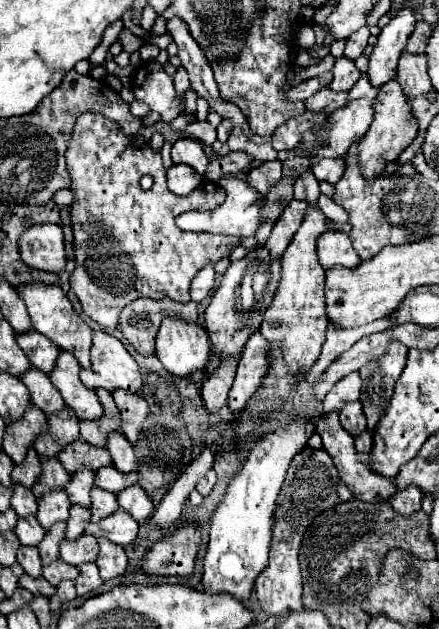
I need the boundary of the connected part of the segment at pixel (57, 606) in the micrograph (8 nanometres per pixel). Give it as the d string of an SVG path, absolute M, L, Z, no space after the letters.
M62 581L58 587L56 587L56 593L50 597L50 607L54 613L60 613L64 609L66 603L74 601L76 599L76 589L74 589L74 583L72 581Z

